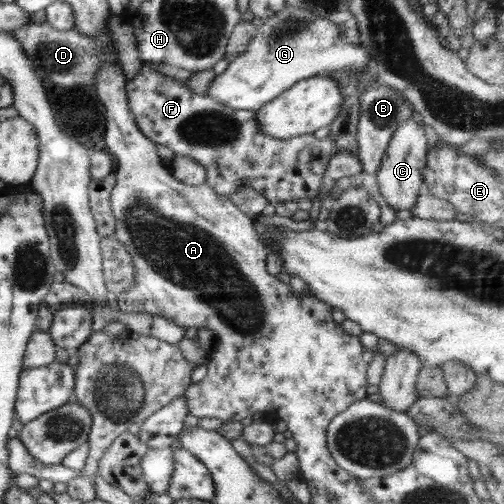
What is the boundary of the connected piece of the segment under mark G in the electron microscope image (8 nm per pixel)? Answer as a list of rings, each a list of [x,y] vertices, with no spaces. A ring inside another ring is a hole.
[[[286,4],[282,11],[263,19],[262,25],[256,28],[256,33],[248,43],[246,50],[229,62],[228,68],[222,74],[216,75],[216,78],[209,84],[206,95],[218,99],[218,102],[235,110],[258,111],[298,81],[316,75],[327,75],[332,71],[366,71],[366,69],[370,69],[368,52],[360,44],[348,42],[343,35],[342,26],[331,23],[330,20],[308,9],[290,7]]]

